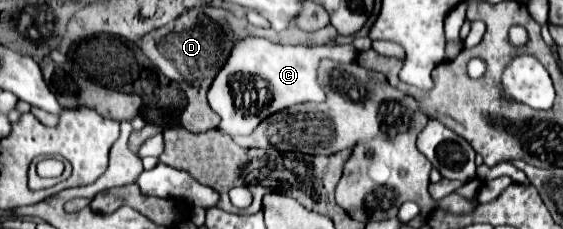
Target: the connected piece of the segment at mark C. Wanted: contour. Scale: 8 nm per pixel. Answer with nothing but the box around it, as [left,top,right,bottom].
[209,37,358,137]

